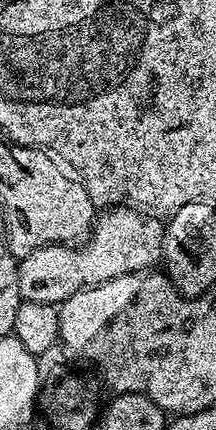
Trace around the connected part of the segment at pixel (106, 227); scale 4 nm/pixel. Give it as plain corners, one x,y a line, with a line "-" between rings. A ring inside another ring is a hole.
118,205
104,210
96,218
93,228
83,243
44,245
24,254
18,260
19,295
22,301
60,306
75,291
99,283
107,283
119,275
153,271
162,264
165,251
165,225
158,218

